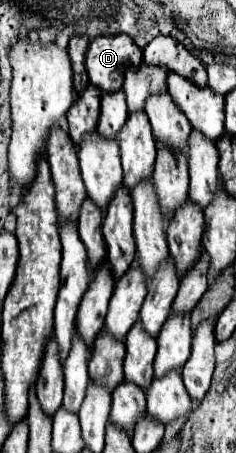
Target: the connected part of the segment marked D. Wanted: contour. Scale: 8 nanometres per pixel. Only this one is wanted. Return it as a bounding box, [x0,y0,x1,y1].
[86,35,142,93]

